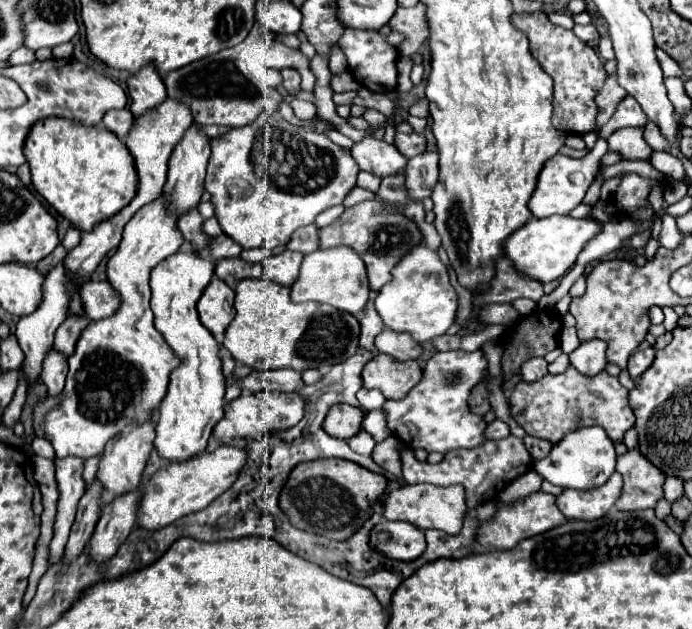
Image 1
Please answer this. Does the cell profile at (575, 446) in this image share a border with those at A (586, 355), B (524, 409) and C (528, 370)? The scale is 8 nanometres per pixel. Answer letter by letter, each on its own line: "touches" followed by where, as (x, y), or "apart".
A: apart
B: touches (588, 426)
C: apart

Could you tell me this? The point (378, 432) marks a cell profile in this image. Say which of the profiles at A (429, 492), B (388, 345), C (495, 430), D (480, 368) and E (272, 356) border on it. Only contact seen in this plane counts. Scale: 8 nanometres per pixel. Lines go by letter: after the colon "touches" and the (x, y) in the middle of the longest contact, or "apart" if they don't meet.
A: apart
B: apart
C: apart
D: touches (385, 420)
E: apart

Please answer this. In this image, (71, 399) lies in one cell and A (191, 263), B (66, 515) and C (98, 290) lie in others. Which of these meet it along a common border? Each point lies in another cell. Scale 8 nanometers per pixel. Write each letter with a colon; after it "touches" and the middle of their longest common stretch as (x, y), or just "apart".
A: touches (161, 332)
B: touches (70, 455)
C: touches (120, 305)

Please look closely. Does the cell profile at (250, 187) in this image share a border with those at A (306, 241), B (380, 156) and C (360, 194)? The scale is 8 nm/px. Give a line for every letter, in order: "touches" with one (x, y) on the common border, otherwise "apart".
A: touches (296, 229)
B: touches (354, 159)
C: touches (347, 194)

